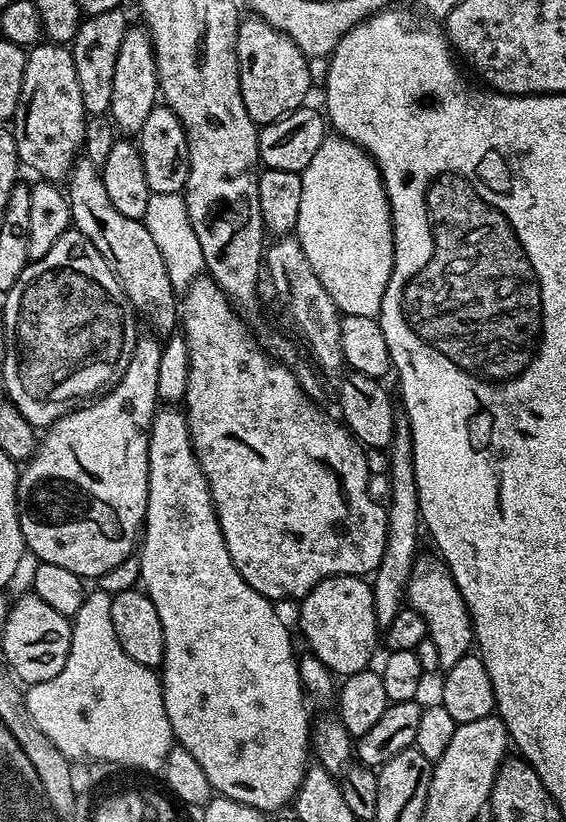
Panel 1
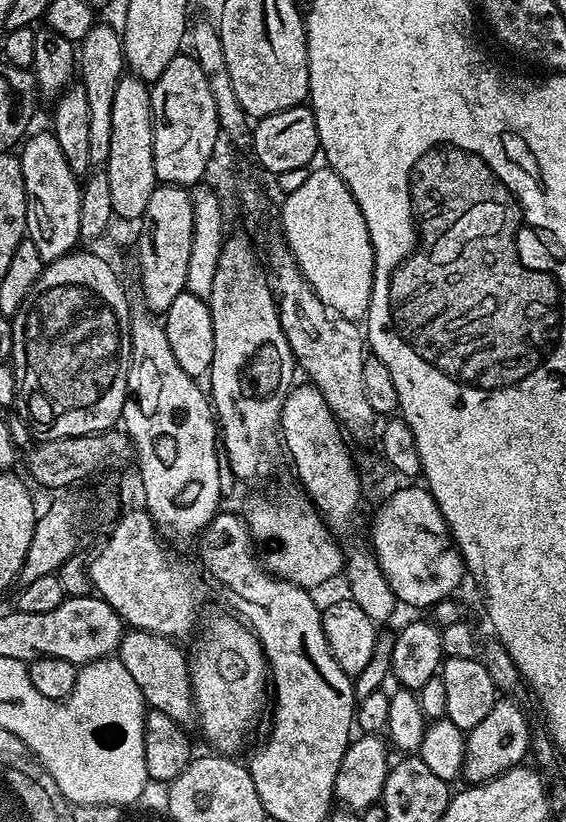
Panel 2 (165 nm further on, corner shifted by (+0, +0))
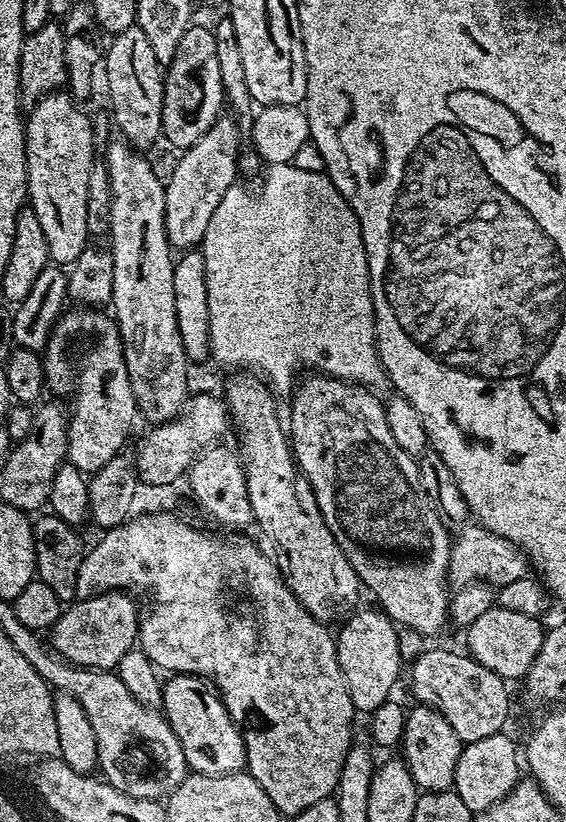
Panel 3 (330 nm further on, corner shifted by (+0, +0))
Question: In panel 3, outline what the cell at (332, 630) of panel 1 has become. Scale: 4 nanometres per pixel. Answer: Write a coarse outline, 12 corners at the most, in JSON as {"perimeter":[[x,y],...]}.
{"perimeter":[[384,612],[351,613],[335,633],[357,713],[393,695],[400,636]]}

